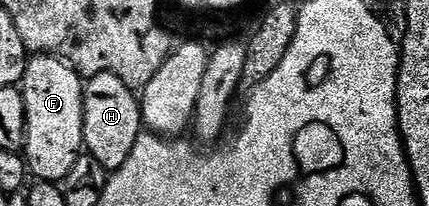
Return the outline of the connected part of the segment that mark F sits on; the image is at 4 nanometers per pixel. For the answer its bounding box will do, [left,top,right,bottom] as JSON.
[22,56,84,183]

